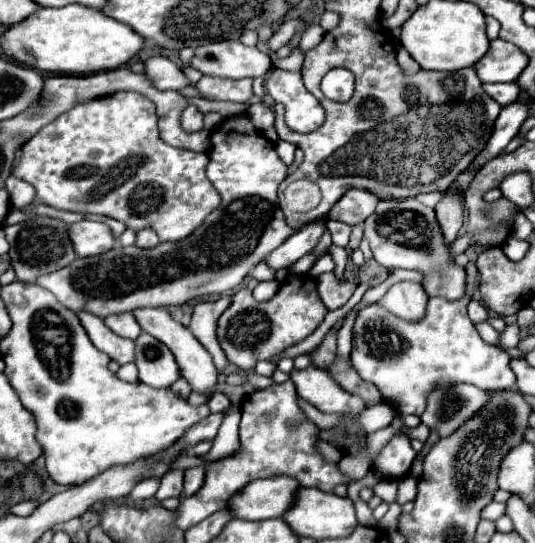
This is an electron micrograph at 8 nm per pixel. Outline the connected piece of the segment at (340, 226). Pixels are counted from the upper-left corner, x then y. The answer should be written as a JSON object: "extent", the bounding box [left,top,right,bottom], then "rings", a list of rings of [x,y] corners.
{"extent":[328,220,354,248],"rings":[[[330,220],[328,222],[328,230],[330,230],[330,236],[332,236],[332,244],[346,248],[348,246],[348,240],[350,240],[350,234],[352,234],[352,228],[354,226],[350,226],[350,224]]]}

